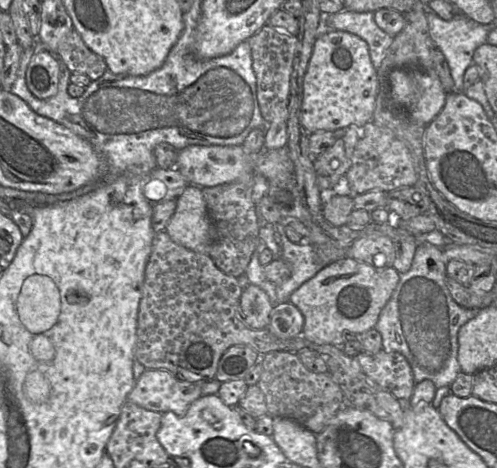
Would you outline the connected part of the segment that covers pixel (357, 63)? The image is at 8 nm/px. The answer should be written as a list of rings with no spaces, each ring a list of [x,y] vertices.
[[[330,30],[316,38],[303,78],[300,123],[309,133],[334,132],[372,121],[378,94],[378,75],[367,43],[345,31]]]

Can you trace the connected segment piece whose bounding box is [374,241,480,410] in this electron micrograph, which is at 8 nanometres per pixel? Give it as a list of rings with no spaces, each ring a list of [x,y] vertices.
[[[420,241],[410,269],[400,274],[399,282],[381,310],[374,327],[382,337],[383,351],[397,352],[406,358],[412,369],[415,385],[424,380],[429,380],[435,385],[437,391],[431,404],[437,410],[443,398],[451,394],[449,386],[461,372],[458,362],[458,332],[480,310],[461,307],[453,300],[446,284],[446,264],[442,249],[426,241]]]

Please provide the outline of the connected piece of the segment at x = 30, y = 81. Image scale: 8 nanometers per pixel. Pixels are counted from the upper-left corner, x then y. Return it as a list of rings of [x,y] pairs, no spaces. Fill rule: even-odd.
[[[46,50],[36,51],[26,70],[26,86],[35,97],[48,99],[58,92],[59,75],[59,58]]]

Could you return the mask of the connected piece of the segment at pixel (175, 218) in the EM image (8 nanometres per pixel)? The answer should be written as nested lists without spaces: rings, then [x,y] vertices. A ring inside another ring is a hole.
[[[188,185],[176,199],[176,209],[165,228],[170,238],[189,250],[207,254],[215,239],[202,188]]]

